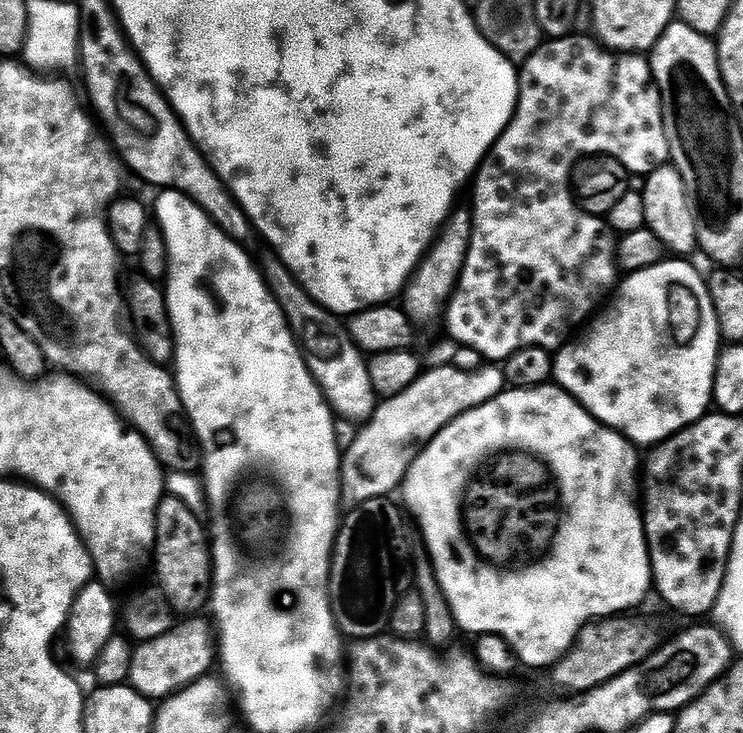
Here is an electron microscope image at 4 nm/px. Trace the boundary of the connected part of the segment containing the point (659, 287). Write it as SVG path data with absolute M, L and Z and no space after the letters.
M665 258L662 263L650 266L646 270L638 270L625 275L619 281L614 295L611 297L612 312L604 320L593 319L587 325L587 328L589 327L588 337L585 340L573 339L571 342L565 343L564 347L559 349L554 356L555 383L563 388L565 392L570 393L593 418L605 424L607 428L615 428L621 436L627 438L636 446L641 446L640 444L655 446L661 444L663 440L667 440L675 432L680 432L683 428L691 428L696 421L709 415L710 409L714 404L716 366L720 361L720 353L722 351L720 318L716 311L716 301L712 299L712 289L709 281L705 277L703 280L700 277L699 270L694 265L688 263L692 262L684 258Z

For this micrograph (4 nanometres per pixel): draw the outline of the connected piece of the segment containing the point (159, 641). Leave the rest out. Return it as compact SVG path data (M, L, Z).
M200 618L187 619L190 621L186 624L181 623L166 634L135 645L134 662L130 666L130 674L128 675L128 684L134 691L153 702L163 702L168 697L173 696L175 692L180 692L183 688L189 688L191 684L195 684L197 680L205 679L211 673L208 671L211 670L212 664L214 668L214 661L218 656L218 648L214 643L214 628L209 621L207 624L204 620L196 619Z

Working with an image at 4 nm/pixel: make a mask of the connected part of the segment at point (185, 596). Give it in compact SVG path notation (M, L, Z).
M165 495L156 507L156 543L154 564L160 575L159 585L170 600L190 613L196 614L200 607L207 605L212 590L212 549L210 536L203 519L195 516L193 510L178 497Z

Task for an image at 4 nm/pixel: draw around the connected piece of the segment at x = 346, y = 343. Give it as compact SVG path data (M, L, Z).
M322 308L315 314L301 314L294 324L297 329L304 328L302 351L325 399L341 417L344 415L348 420L367 421L378 407L378 397L370 382L365 353L352 341L345 321L336 313Z

